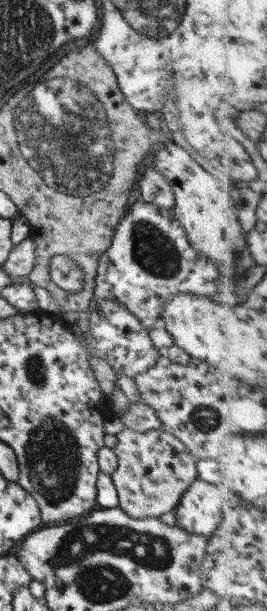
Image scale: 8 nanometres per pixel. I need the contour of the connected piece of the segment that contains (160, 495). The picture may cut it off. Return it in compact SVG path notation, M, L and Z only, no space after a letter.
M125 427L115 436L116 445L111 450L116 454L117 466L109 476L117 493L118 508L132 519L158 518L162 514L174 511L180 496L186 491L190 483L197 479L196 459L186 449L186 446L173 435L160 429L140 432Z

